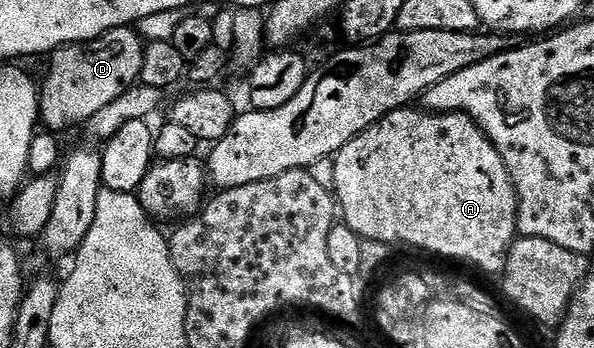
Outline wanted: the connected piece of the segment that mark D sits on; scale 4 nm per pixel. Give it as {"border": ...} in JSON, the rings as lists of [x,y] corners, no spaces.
{"border":[[[133,26],[117,27],[88,43],[71,43],[69,47],[58,48],[49,56],[50,68],[46,71],[46,80],[41,80],[40,83],[38,118],[41,126],[47,132],[62,133],[69,123],[89,124],[90,119],[100,113],[100,109],[112,105],[116,97],[120,97],[139,82],[140,65],[144,65],[145,52],[144,40]]]}

